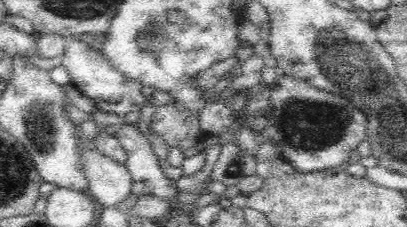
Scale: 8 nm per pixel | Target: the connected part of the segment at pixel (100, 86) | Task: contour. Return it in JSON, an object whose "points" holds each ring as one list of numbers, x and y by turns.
{"points":[[73,39,70,43,66,43,61,56,61,66,69,75,69,83,91,99,99,111,116,114,122,119,130,112,140,112,149,100,142,94,142,89,145,87,143,84,124,76,102,53,81,39]]}

